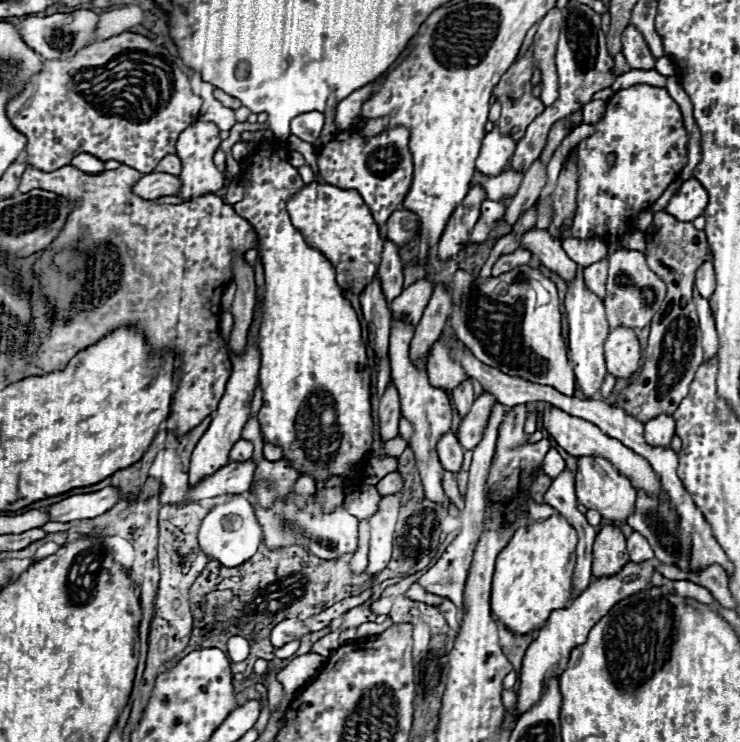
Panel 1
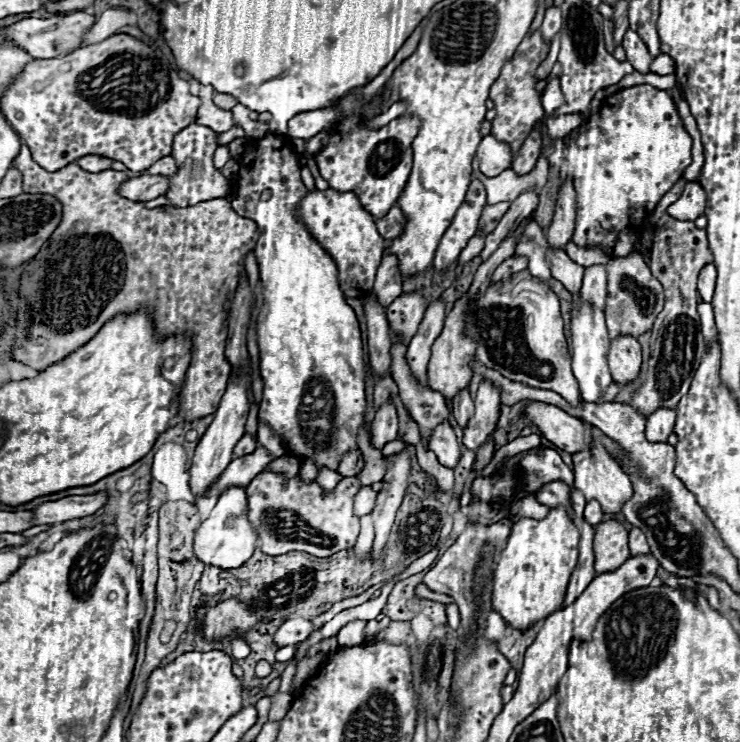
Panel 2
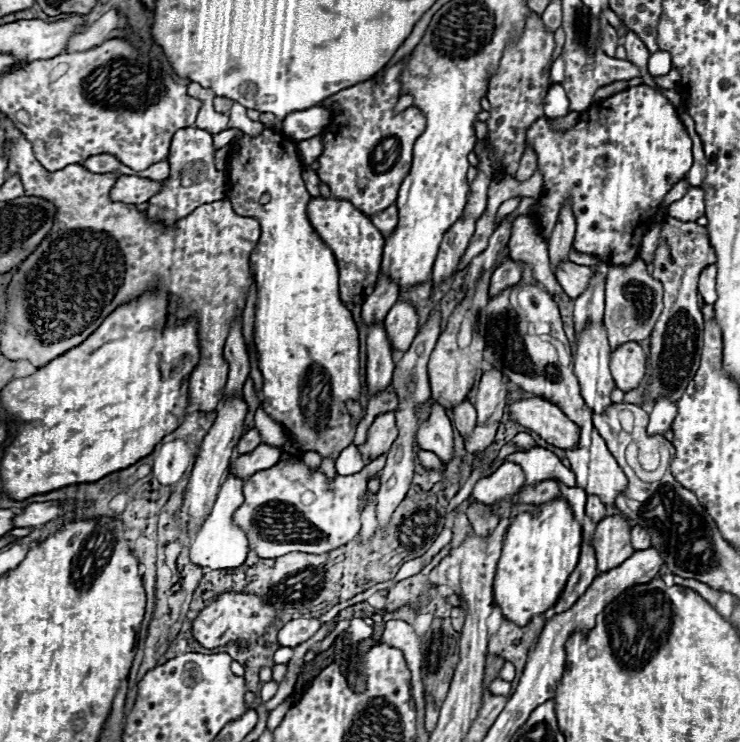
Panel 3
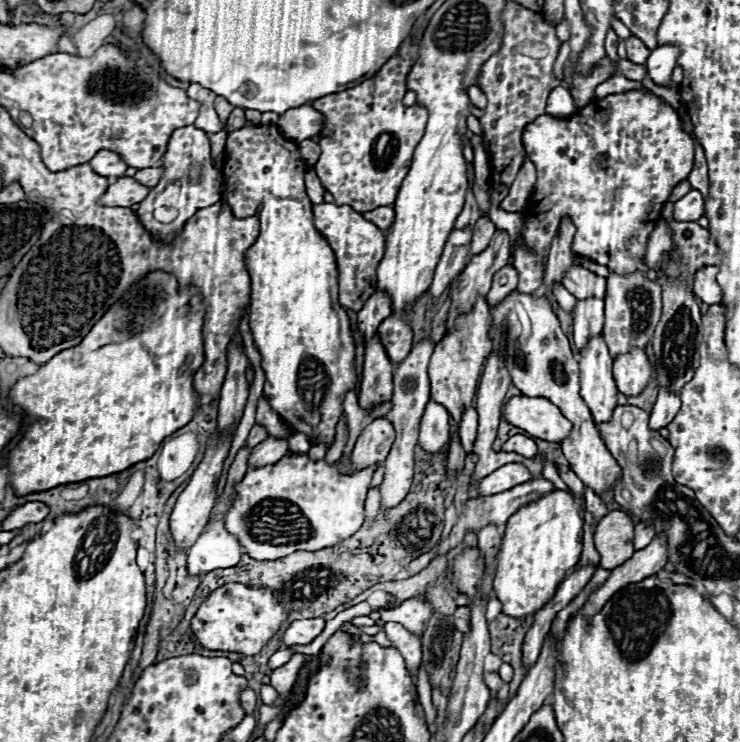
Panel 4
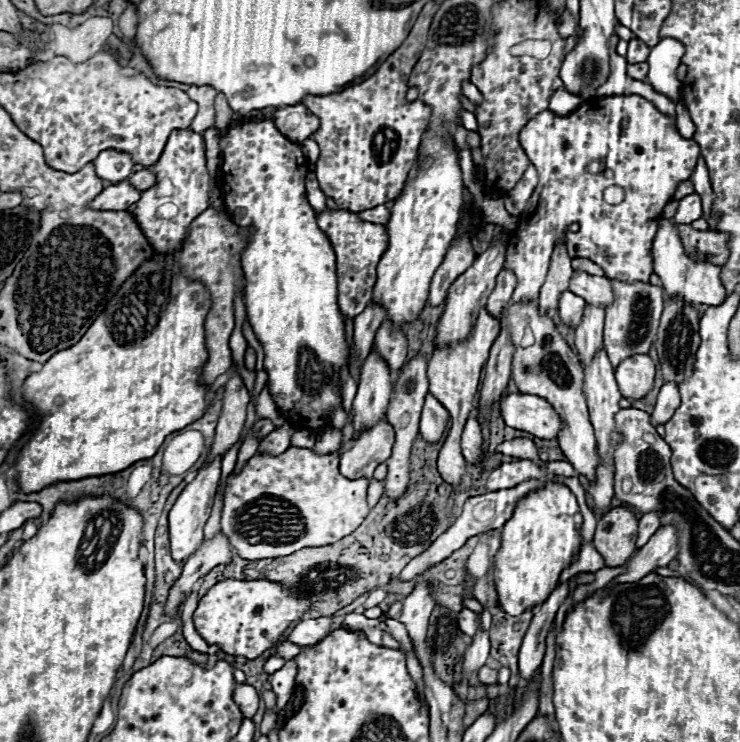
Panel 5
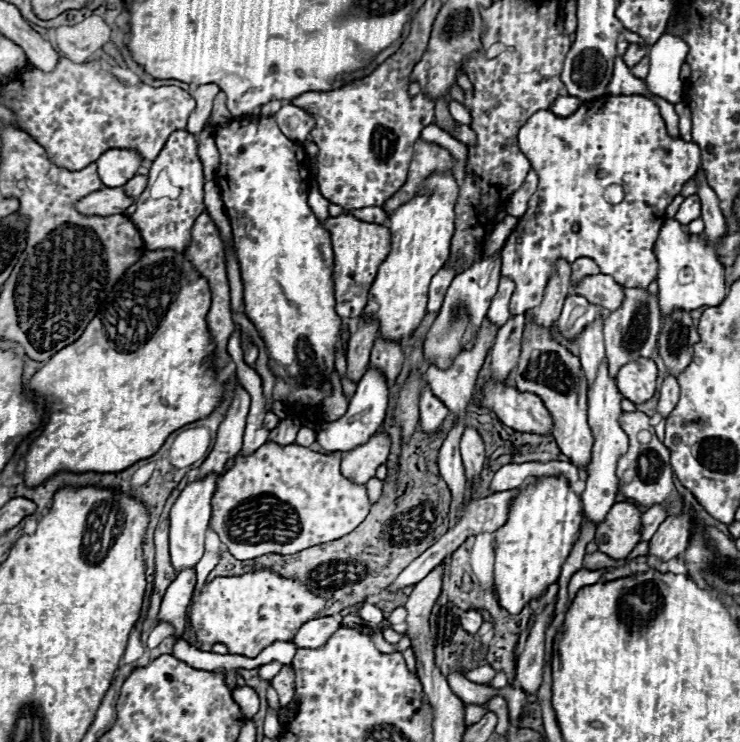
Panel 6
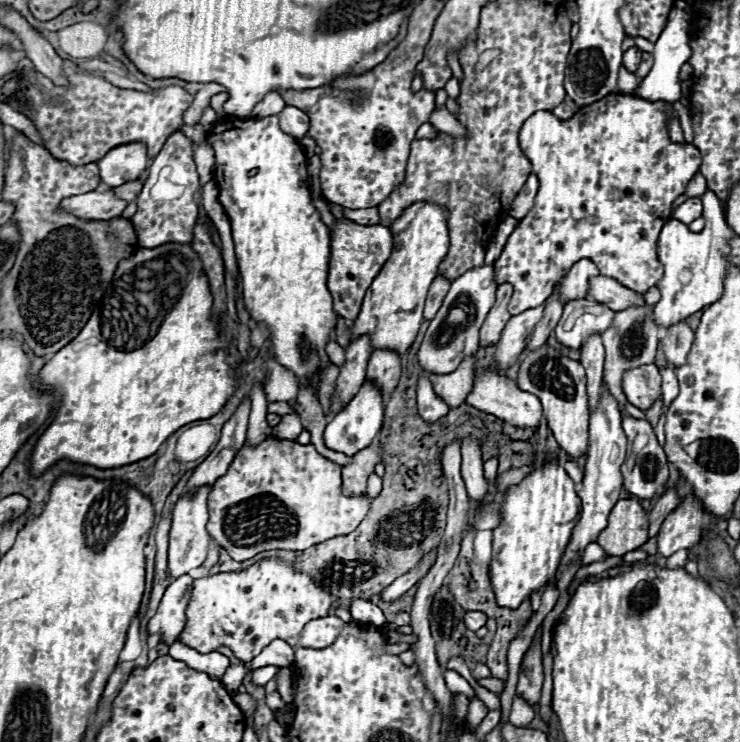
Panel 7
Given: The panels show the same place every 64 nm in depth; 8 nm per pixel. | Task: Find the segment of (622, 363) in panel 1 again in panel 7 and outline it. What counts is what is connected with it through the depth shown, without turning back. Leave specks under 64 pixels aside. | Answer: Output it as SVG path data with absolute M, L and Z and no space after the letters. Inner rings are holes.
M656 364L628 370L628 374L624 374L622 388L630 404L640 410L648 410L662 394L662 378Z

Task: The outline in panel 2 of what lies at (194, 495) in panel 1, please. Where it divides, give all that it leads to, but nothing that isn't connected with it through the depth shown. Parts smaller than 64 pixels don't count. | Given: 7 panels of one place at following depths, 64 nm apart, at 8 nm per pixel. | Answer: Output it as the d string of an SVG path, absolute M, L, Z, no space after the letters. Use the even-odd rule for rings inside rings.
M256 448L252 454L246 454L242 458L234 458L230 466L224 470L224 474L216 480L216 484L206 492L206 496L218 496L224 486L248 486L248 482L266 470L266 466L274 460L274 456L266 448Z

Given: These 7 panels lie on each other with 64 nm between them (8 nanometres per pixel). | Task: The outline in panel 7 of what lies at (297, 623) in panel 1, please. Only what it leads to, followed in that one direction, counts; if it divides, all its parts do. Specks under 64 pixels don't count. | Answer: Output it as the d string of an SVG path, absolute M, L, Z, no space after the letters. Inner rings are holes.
M324 616L308 622L300 634L302 648L324 648L330 646L342 632L344 622L338 616Z

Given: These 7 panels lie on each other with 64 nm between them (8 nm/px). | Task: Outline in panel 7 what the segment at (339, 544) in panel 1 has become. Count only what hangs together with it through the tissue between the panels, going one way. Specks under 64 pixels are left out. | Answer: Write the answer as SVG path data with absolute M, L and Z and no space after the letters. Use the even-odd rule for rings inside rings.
M268 438L258 446L244 444L234 456L234 462L230 464L228 472L214 482L208 496L210 520L206 524L206 530L218 542L218 546L222 546L234 560L242 562L256 556L258 552L304 550L328 538L350 534L366 516L368 506L368 496L350 498L342 494L340 464L318 454L312 444L302 446L298 442Z

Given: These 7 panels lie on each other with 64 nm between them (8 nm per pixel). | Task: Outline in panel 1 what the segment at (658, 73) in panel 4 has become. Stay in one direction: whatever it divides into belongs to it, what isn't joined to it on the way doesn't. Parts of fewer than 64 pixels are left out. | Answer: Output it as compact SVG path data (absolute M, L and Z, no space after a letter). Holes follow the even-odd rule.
M668 56L658 58L654 70L658 70L662 76L674 76L674 74L676 74L676 66L674 66L674 62L672 62Z

